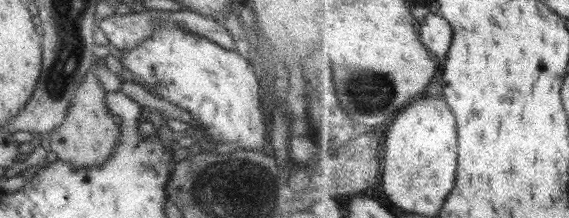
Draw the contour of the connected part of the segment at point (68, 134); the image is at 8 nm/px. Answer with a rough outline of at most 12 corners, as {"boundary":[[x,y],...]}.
{"boundary":[[95,62],[79,83],[48,150],[97,167],[121,128],[105,103]]}

